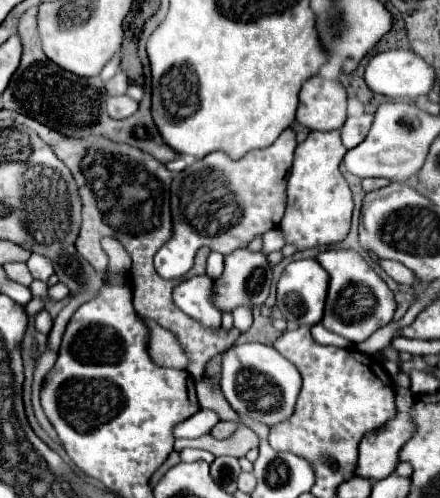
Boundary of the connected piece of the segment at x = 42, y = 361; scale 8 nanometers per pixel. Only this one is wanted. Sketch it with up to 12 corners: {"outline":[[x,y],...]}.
{"outline":[[49,349],[37,359],[33,397],[39,397],[47,371],[57,353]]}

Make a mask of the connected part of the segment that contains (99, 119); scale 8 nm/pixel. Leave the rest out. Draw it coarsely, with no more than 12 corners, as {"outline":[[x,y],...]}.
{"outline":[[37,7],[17,27],[23,55],[3,109],[71,139],[101,135],[161,163],[149,101],[111,119],[105,89],[57,69],[37,41]]}

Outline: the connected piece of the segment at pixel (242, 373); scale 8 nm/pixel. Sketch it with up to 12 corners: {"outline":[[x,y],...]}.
{"outline":[[263,343],[223,353],[231,409],[269,429],[293,415],[297,367]]}

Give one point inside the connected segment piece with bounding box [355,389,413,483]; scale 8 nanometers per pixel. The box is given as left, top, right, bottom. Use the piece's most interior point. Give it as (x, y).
(378, 451)

